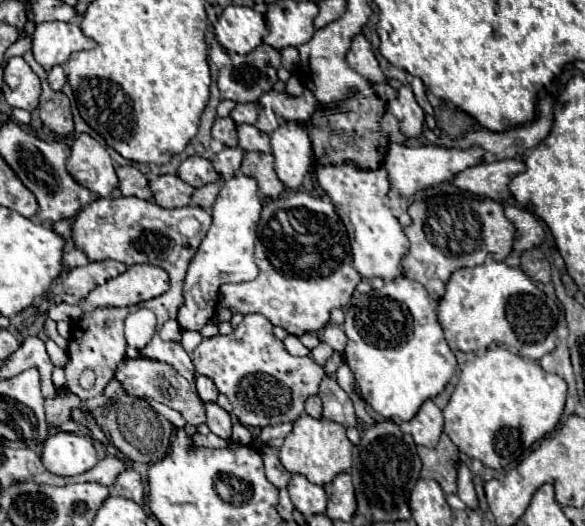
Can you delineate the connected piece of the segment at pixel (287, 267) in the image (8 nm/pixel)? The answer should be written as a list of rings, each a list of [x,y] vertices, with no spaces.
[[[309,192],[269,200],[257,224],[255,264],[259,266],[259,276],[251,282],[223,284],[219,290],[221,304],[241,314],[263,314],[295,336],[321,330],[327,326],[331,310],[343,308],[351,300],[361,280],[353,268],[349,236],[343,226],[333,204]]]

